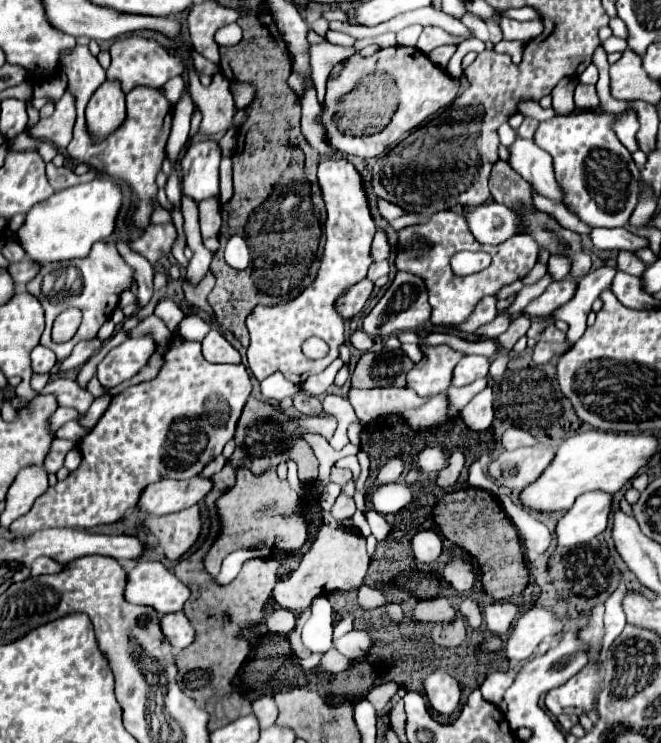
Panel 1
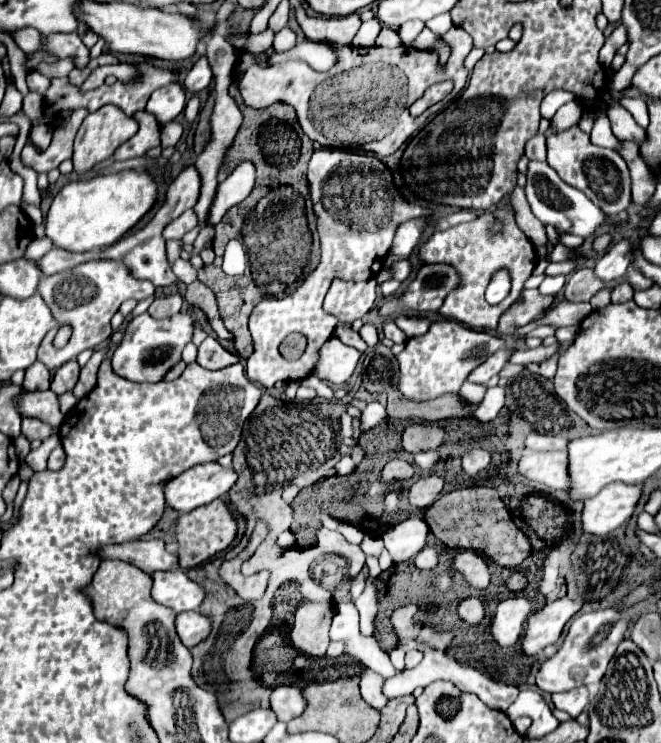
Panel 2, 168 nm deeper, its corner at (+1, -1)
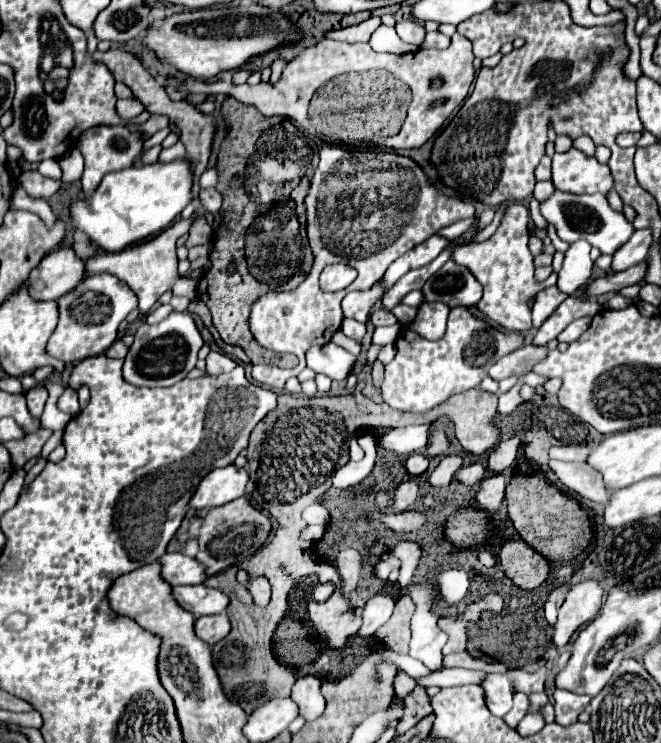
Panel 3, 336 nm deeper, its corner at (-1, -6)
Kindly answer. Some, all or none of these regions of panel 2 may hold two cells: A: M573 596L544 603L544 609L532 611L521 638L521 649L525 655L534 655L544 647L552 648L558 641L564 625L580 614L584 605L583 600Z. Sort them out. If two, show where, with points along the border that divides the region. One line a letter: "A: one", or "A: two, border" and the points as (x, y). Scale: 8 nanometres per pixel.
A: one

